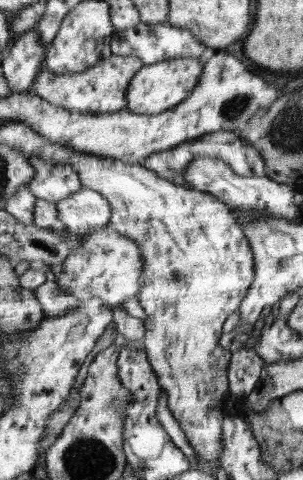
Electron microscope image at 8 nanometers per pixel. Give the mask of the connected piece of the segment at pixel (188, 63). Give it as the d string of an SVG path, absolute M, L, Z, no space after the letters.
M208 53L201 58L182 58L166 60L153 65L142 65L130 79L126 91L125 106L134 114L160 114L180 104L197 85Z

